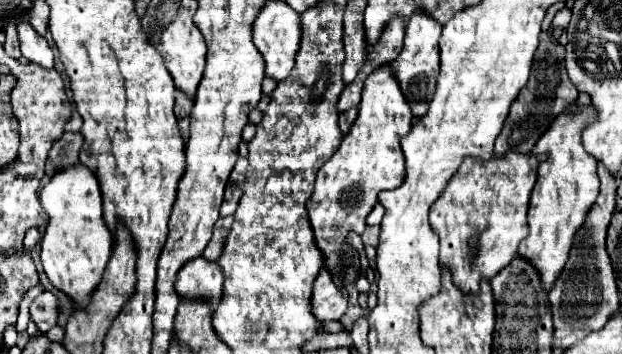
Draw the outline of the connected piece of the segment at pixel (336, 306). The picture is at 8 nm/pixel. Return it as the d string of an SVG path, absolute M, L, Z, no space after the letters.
M321 269L317 281L313 283L311 309L321 321L339 321L347 309L347 291L339 291L327 269Z

